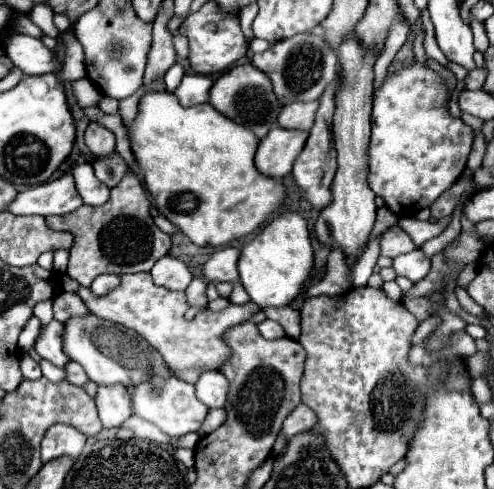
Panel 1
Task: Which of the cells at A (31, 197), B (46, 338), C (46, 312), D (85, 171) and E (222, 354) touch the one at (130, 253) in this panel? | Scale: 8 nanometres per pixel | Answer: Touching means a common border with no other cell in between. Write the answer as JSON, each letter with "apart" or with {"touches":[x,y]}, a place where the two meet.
{"A":{"touches":[65,213]},"B":"apart","C":"apart","D":{"touches":[99,205]},"E":{"touches":[134,272]}}

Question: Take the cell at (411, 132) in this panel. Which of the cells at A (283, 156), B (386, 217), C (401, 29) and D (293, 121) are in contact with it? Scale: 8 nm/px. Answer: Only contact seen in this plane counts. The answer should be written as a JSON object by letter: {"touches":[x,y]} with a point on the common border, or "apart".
{"A":"apart","B":{"touches":[392,211]},"C":{"touches":[382,82]},"D":"apart"}

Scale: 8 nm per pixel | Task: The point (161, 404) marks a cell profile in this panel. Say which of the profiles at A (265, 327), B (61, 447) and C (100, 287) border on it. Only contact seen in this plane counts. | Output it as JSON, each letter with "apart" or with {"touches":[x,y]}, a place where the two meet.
{"A":"apart","B":"apart","C":"apart"}

